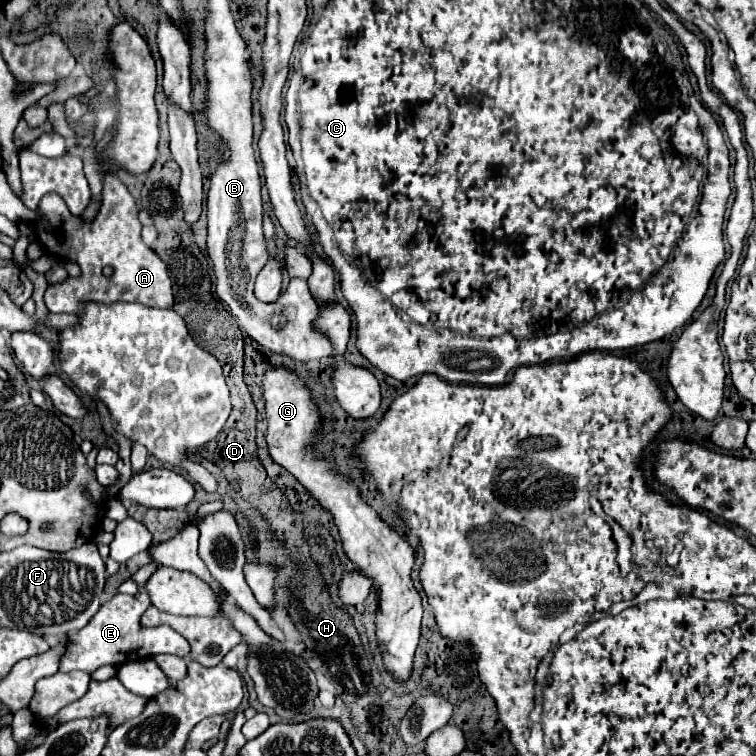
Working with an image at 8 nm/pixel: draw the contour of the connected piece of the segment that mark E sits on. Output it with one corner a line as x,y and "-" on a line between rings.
137,592
133,596
129,594
115,594
109,602
105,602
99,612
89,620
85,628
79,632
69,634
69,650
61,658
61,672
71,670
83,670
93,674
97,668
111,664
121,666
123,662
139,656
149,658
155,654
175,654
179,658
187,658
191,652
191,646
183,636
179,636
171,626
157,626
157,628
141,628
139,618
149,606
147,592

